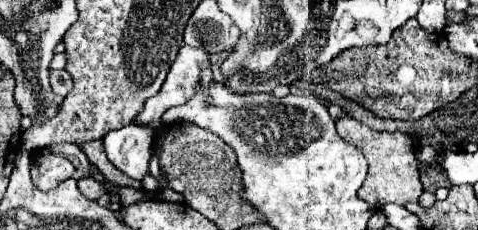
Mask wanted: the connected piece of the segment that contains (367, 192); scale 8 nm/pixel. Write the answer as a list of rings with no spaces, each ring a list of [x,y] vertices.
[[[345,117],[337,121],[337,133],[343,141],[355,145],[365,159],[369,161],[369,173],[365,183],[359,189],[359,197],[363,201],[367,201],[373,209],[381,209],[387,203],[397,203],[401,207],[405,207],[407,203],[417,203],[421,193],[423,193],[423,185],[419,181],[419,169],[417,169],[417,159],[413,153],[413,143],[411,137],[405,133],[387,133],[387,131],[373,131],[367,125]]]

